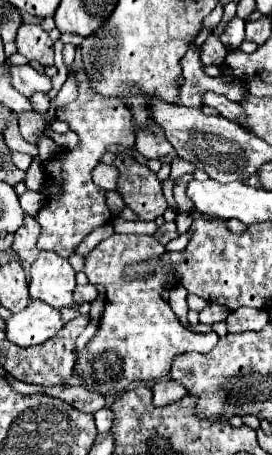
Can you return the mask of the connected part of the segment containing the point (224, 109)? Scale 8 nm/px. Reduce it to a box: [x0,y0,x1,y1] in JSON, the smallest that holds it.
[202,92,242,120]

